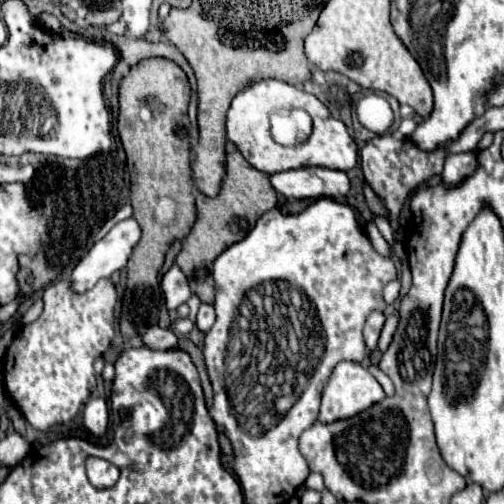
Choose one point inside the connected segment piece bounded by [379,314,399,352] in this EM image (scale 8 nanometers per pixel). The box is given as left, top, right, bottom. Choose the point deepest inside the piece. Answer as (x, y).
(390, 326)

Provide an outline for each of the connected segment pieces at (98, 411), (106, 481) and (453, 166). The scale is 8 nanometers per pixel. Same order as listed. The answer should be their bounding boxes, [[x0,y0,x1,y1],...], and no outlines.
[[83,398,109,438],[87,458,119,490],[441,150,477,188]]

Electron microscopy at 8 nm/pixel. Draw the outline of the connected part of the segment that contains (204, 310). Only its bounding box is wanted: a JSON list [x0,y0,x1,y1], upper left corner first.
[197,304,215,332]

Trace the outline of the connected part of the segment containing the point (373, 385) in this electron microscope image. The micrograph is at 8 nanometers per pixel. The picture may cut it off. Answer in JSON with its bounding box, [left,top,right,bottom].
[319,362,385,424]

